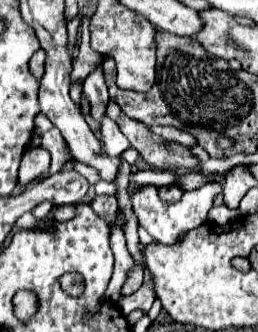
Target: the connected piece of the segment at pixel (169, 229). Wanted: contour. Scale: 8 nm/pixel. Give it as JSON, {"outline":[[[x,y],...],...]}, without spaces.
{"outline":[[[209,182],[209,184],[203,184],[197,190],[185,192],[179,202],[167,204],[157,196],[155,186],[139,186],[135,192],[131,192],[131,202],[133,202],[133,212],[139,218],[139,224],[153,236],[153,240],[159,242],[159,244],[173,244],[173,242],[177,242],[181,232],[193,230],[193,228],[201,226],[203,222],[207,222],[207,214],[211,210],[215,198],[221,192],[223,192],[221,182]]]}

